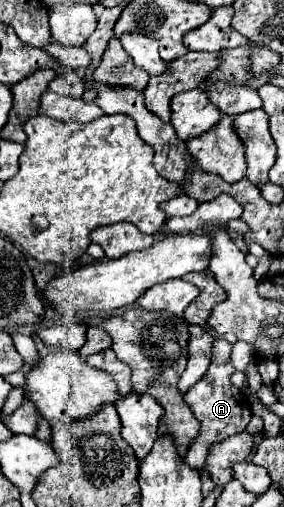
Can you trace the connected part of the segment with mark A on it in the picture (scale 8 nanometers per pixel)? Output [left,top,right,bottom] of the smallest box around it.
[183,338,251,470]

